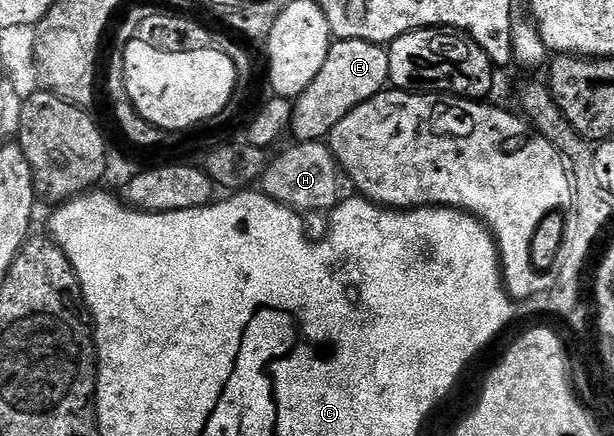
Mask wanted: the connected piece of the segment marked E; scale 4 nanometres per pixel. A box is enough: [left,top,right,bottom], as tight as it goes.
[292,40,389,142]

